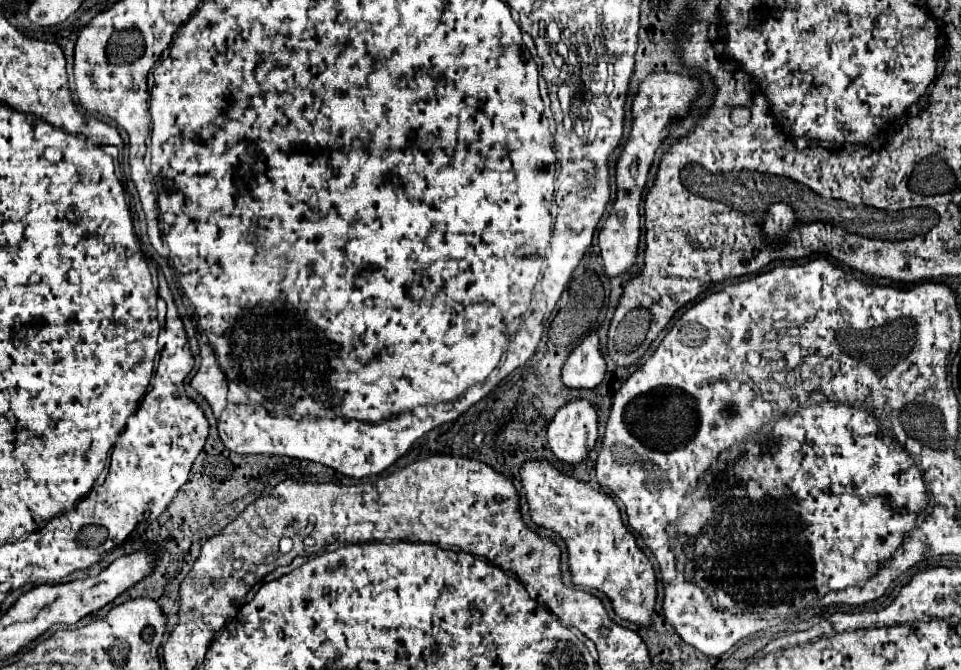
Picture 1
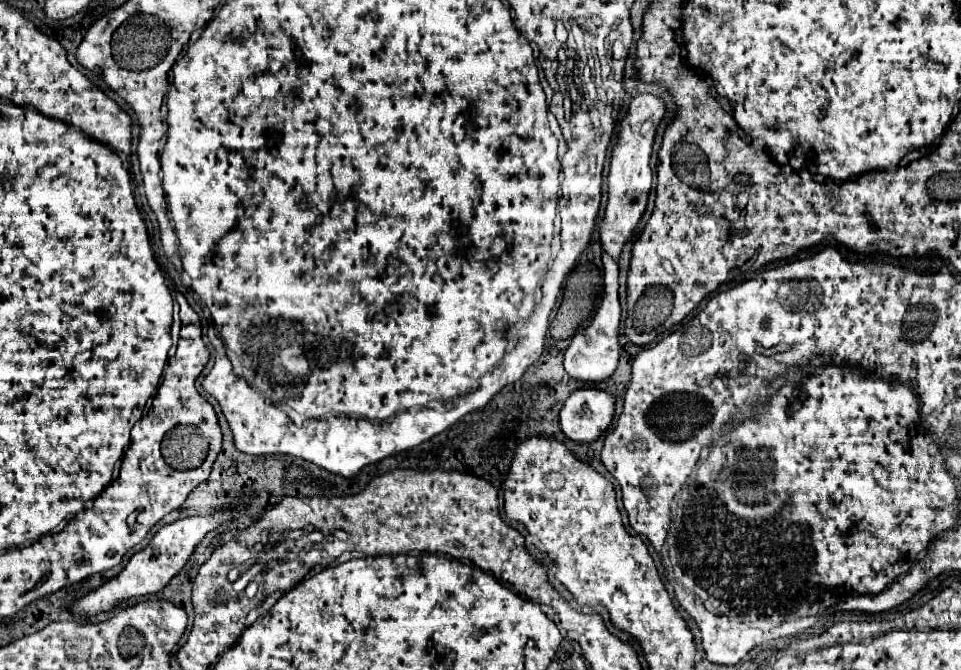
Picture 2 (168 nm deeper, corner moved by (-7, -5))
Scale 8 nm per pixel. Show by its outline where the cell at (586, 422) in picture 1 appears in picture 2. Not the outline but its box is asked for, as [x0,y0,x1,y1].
[561,388,615,444]

